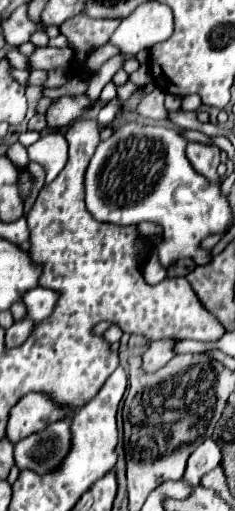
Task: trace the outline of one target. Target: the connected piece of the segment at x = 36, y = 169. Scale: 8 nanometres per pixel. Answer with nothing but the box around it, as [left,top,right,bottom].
[23,162,45,217]

